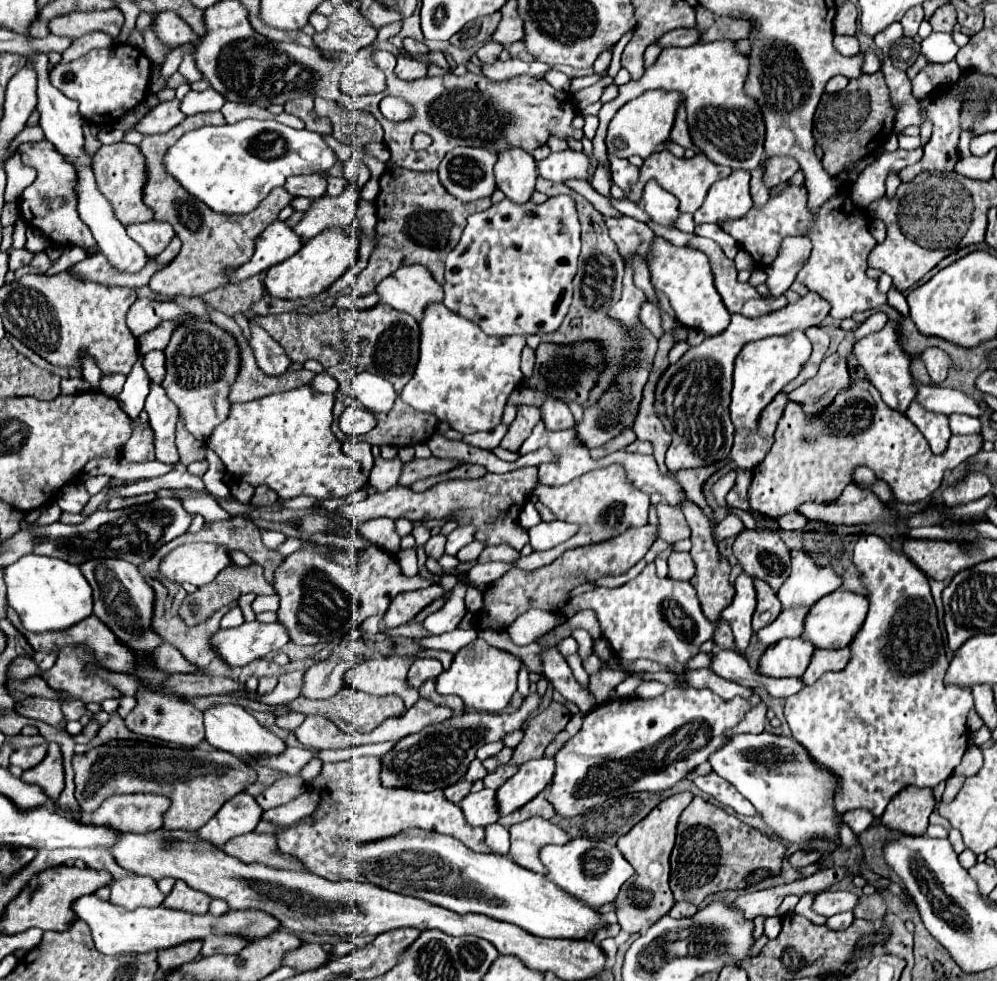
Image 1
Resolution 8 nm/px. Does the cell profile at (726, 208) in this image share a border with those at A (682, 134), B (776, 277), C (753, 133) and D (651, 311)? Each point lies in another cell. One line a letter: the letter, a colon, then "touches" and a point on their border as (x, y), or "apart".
A: apart
B: apart
C: touches (741, 168)
D: apart

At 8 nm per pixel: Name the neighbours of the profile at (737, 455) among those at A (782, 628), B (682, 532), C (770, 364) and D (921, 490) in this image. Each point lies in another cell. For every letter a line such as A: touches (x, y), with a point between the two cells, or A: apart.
A: apart
B: apart
C: touches (759, 416)
D: touches (773, 437)

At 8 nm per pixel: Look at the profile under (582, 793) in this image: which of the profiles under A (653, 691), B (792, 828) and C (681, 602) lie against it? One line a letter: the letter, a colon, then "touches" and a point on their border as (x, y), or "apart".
A: touches (649, 698)
B: touches (718, 748)
C: touches (681, 688)

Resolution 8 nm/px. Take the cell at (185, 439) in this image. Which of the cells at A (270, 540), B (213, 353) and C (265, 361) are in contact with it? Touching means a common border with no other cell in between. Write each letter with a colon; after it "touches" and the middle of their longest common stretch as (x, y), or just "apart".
A: apart
B: touches (189, 432)
C: apart

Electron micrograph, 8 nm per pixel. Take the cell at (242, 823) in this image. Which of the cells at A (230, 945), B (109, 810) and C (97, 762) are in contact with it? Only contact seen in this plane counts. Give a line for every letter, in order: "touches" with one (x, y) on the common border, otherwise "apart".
A: apart
B: apart
C: touches (219, 809)

